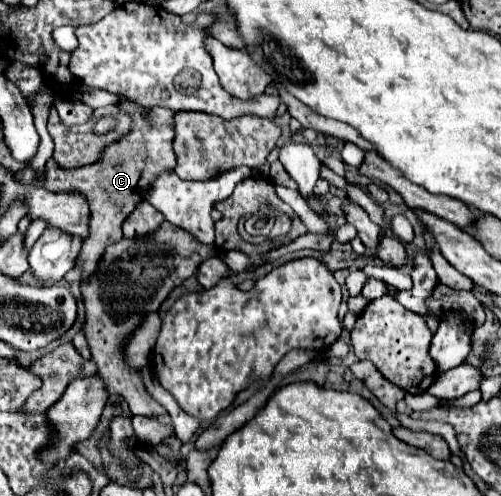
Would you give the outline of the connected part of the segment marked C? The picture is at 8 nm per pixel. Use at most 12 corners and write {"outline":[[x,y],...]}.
{"outline":[[173,111],[147,115],[89,165],[49,159],[45,189],[81,191],[89,235],[75,267],[89,279],[155,179],[177,167]]}

